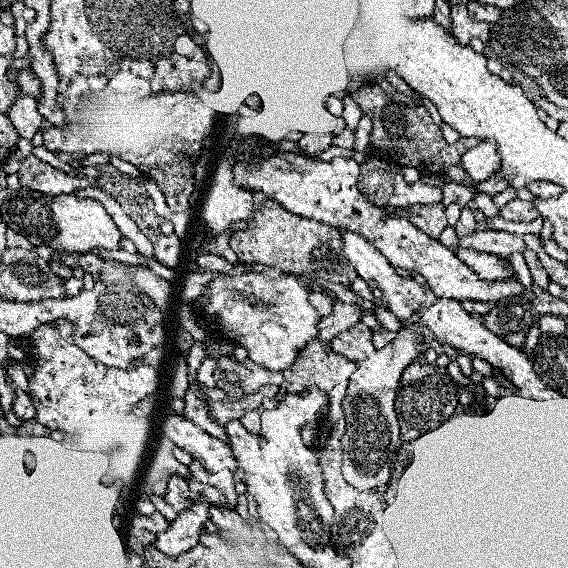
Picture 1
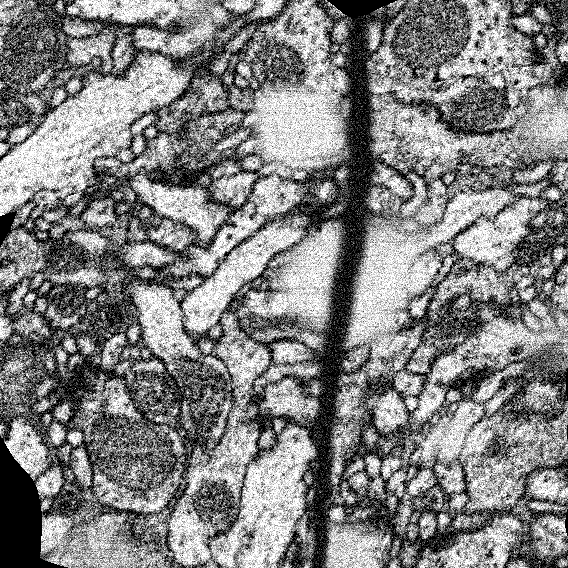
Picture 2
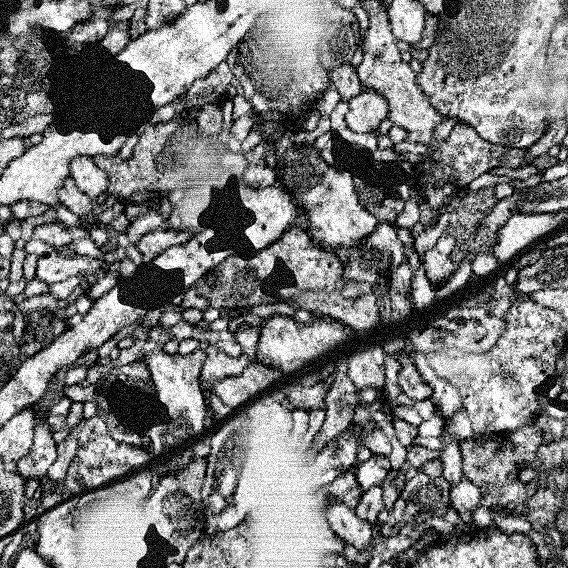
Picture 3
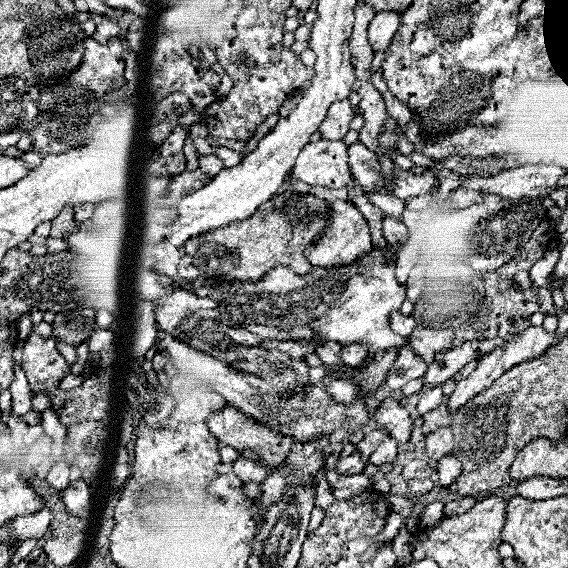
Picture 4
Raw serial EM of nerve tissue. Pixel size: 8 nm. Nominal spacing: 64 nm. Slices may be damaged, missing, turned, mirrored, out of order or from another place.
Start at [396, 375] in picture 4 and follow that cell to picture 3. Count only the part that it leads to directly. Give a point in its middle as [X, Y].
[414, 385]

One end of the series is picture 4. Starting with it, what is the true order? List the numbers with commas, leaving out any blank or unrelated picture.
4, 2, 1, 3

